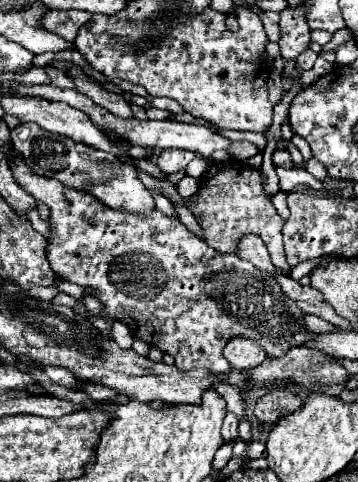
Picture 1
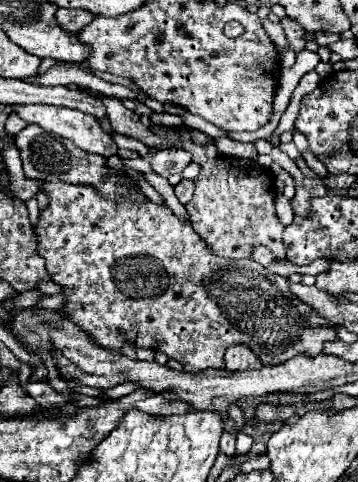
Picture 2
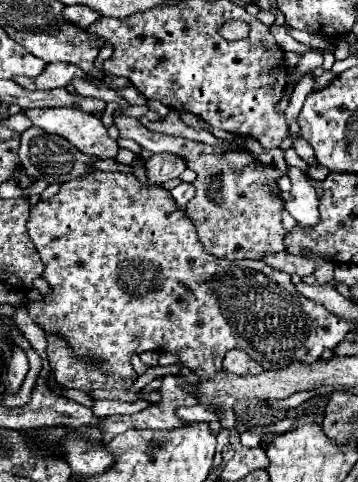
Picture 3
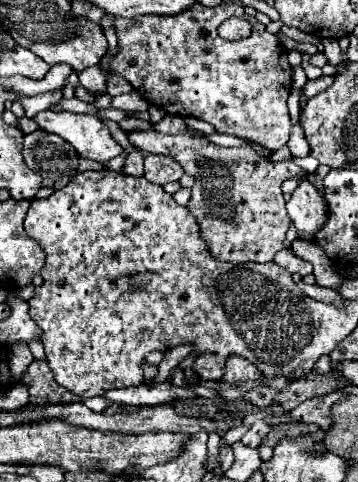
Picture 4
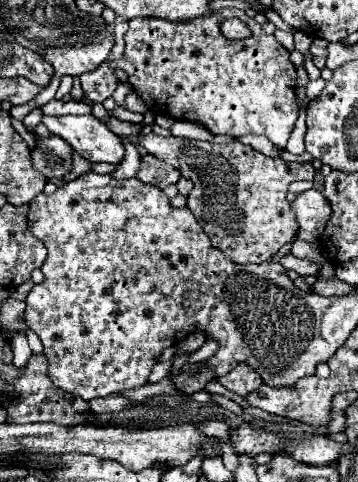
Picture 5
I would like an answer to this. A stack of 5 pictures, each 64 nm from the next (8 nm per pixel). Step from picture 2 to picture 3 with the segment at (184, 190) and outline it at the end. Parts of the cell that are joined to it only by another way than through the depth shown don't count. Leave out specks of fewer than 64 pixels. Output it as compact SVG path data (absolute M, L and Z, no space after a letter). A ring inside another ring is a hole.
M180 182L170 194L172 194L172 198L174 198L180 206L186 206L186 204L192 200L192 196L194 196L194 186L192 186L192 184L186 184L186 182Z

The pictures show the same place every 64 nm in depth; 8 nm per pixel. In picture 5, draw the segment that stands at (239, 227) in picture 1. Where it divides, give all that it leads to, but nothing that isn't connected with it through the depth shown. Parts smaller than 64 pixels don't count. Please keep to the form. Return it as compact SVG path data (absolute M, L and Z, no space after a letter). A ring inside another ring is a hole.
M154 132L138 134L136 138L142 150L178 168L184 178L194 180L188 208L202 224L212 246L236 264L268 262L286 242L294 240L298 224L290 212L286 192L290 182L314 178L316 170L312 164L284 162L280 158L272 160L240 142L210 144L178 136L164 138Z

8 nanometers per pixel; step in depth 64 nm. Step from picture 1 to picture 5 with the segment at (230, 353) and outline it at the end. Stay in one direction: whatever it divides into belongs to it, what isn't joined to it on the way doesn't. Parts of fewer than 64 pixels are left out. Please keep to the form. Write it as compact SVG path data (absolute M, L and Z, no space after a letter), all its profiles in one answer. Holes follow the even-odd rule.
M242 362L236 364L236 368L234 368L232 372L228 372L224 378L220 378L218 382L220 382L226 390L236 392L236 394L240 394L240 396L246 396L248 392L256 390L256 388L262 384L258 372L256 372L254 368L250 368L248 364L242 364Z

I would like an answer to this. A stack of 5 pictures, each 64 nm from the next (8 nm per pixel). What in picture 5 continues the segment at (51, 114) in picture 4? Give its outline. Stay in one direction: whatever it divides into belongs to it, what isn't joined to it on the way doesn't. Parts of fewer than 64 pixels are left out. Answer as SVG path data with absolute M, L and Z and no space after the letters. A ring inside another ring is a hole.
M42 116L42 124L56 136L62 136L80 156L90 162L122 162L124 146L106 124L94 116Z

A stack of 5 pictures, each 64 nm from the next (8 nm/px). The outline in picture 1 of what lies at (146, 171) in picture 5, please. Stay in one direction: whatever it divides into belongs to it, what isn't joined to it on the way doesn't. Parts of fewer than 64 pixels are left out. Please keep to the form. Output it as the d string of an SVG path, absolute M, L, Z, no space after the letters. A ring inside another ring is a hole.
M170 148L170 150L162 150L162 154L158 156L158 166L164 174L172 174L178 170L184 170L188 166L188 162L194 158L194 152L188 150L178 150L178 148Z

